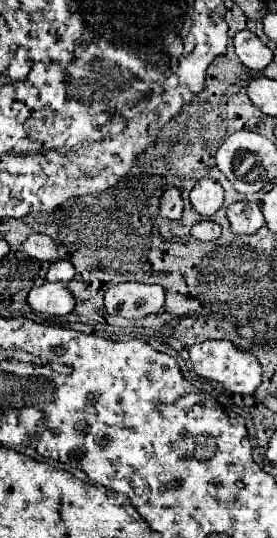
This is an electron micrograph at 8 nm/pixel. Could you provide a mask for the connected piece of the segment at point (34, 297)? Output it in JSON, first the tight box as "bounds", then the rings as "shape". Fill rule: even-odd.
{"bounds":[27,283,75,315],"shape":[[[43,283],[41,287],[33,287],[27,295],[27,303],[33,311],[45,315],[67,315],[75,307],[75,297],[65,283]]]}

